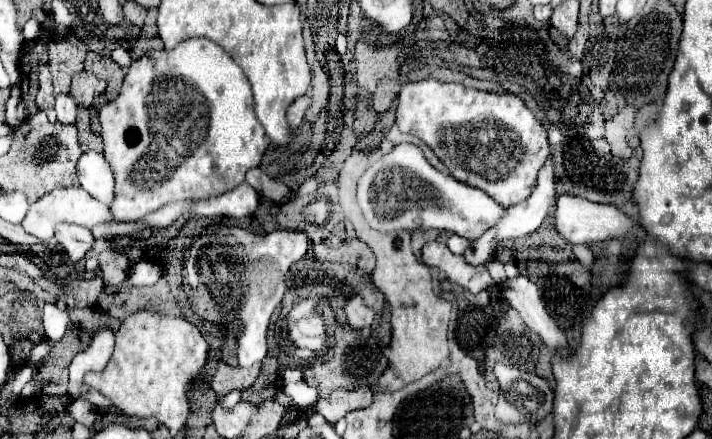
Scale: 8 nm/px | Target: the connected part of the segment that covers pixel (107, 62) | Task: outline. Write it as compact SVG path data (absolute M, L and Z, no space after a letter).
M88 52L84 62L86 71L91 71L107 81L105 95L109 101L119 95L125 74L121 67L109 56L100 56L94 52Z

